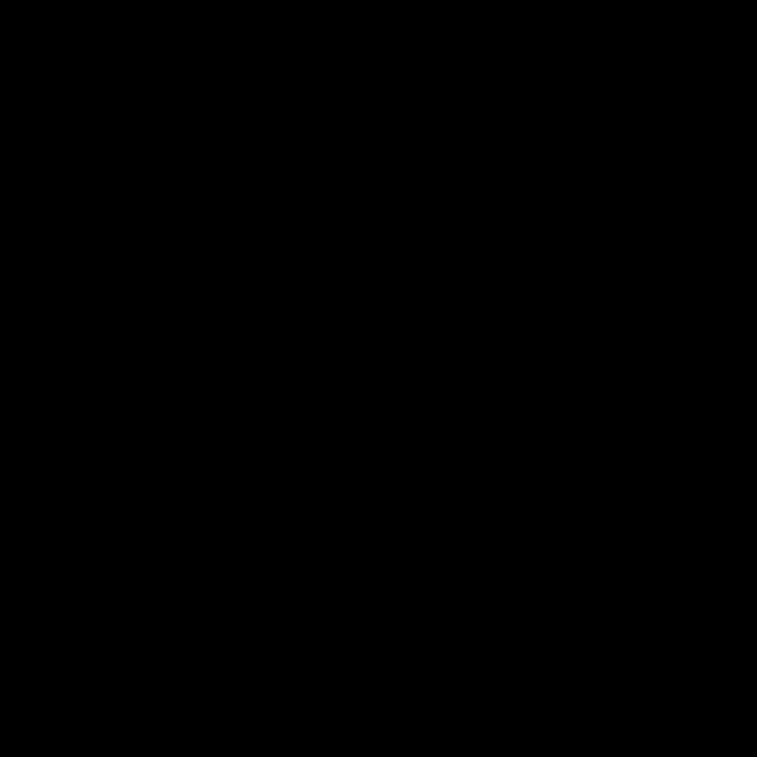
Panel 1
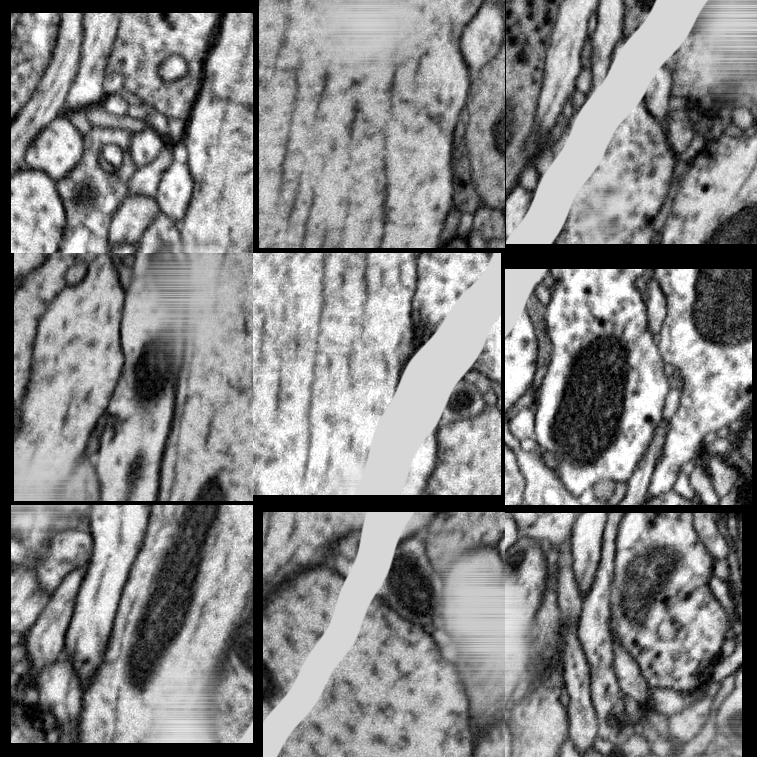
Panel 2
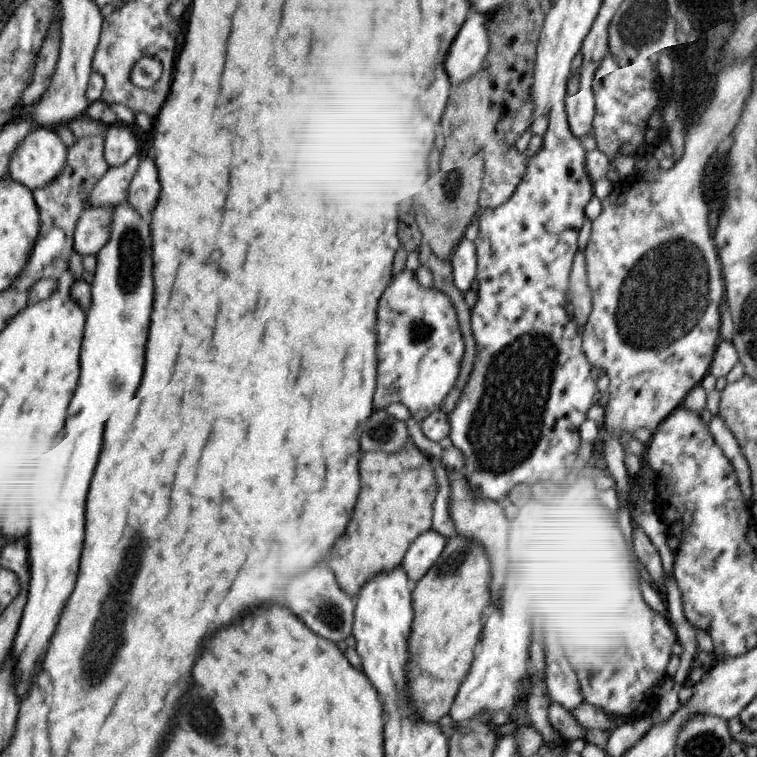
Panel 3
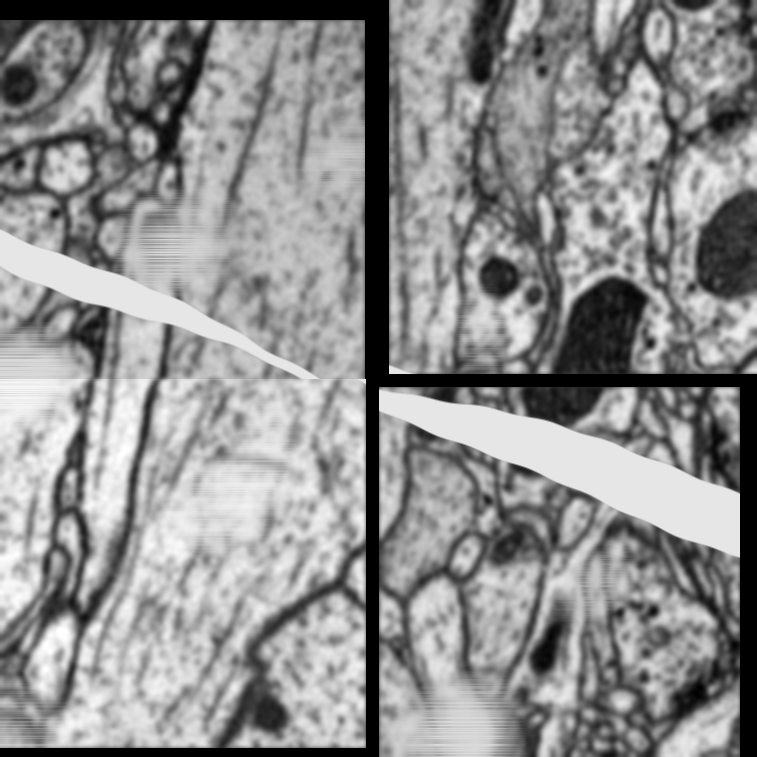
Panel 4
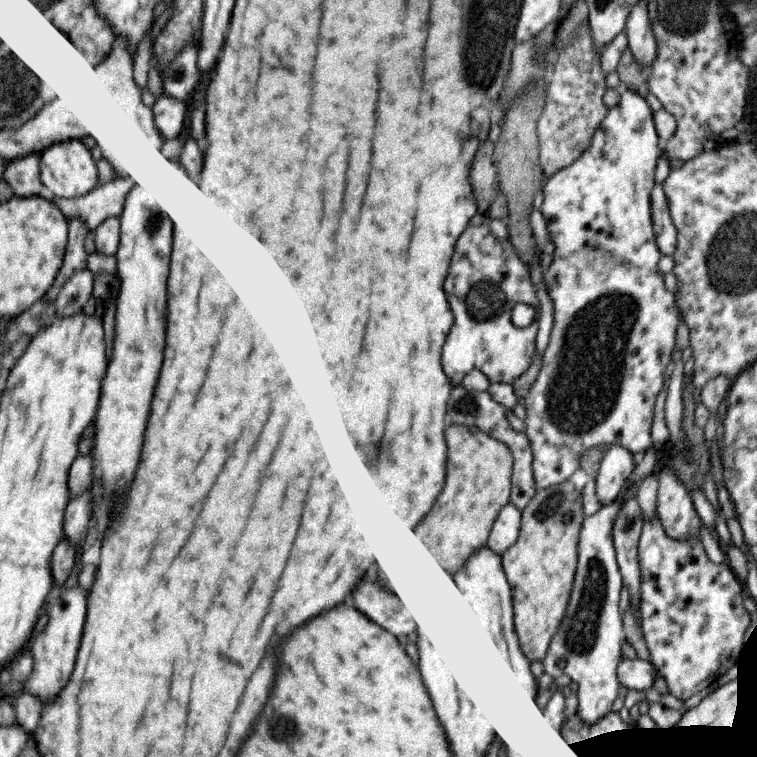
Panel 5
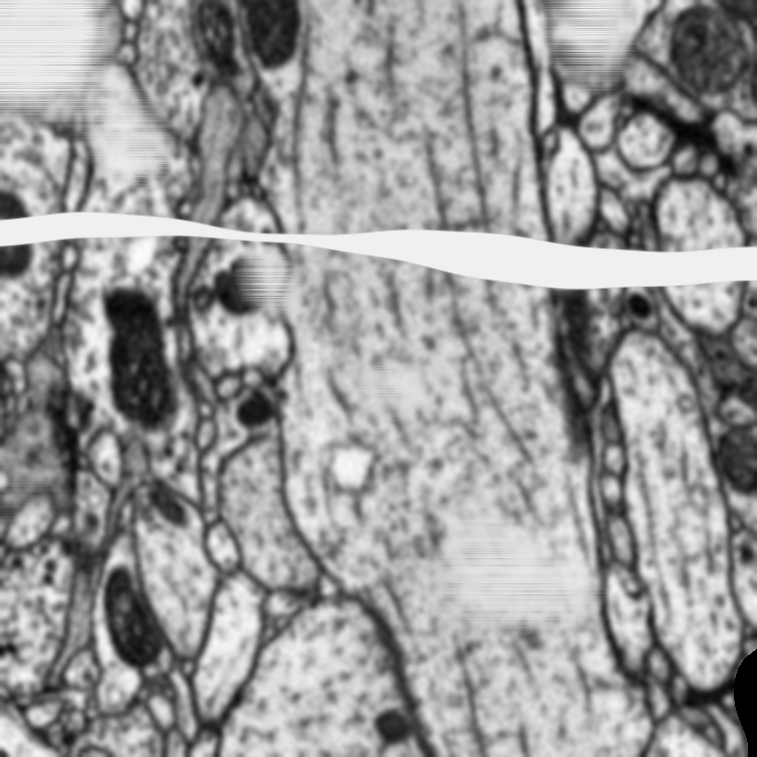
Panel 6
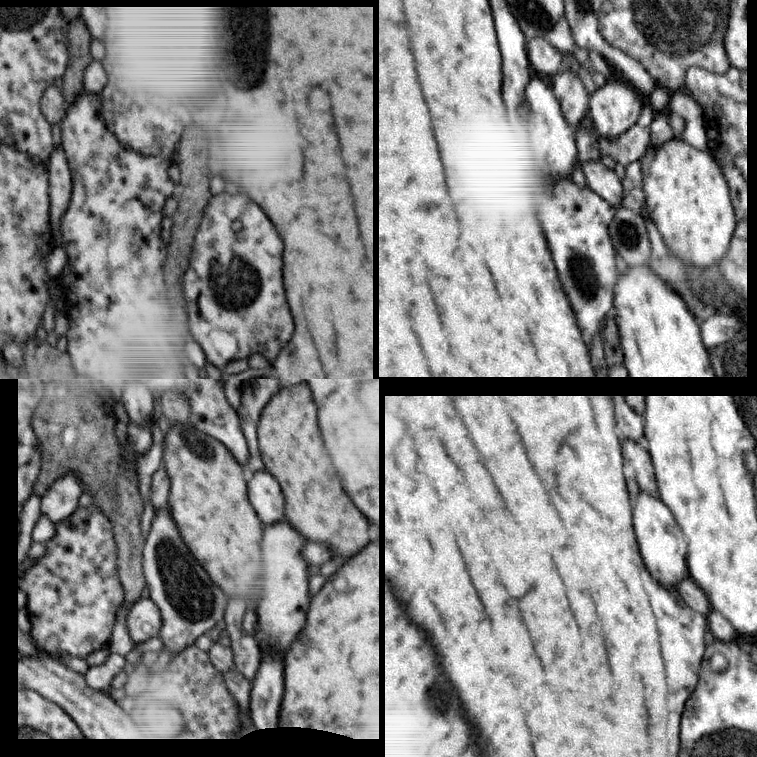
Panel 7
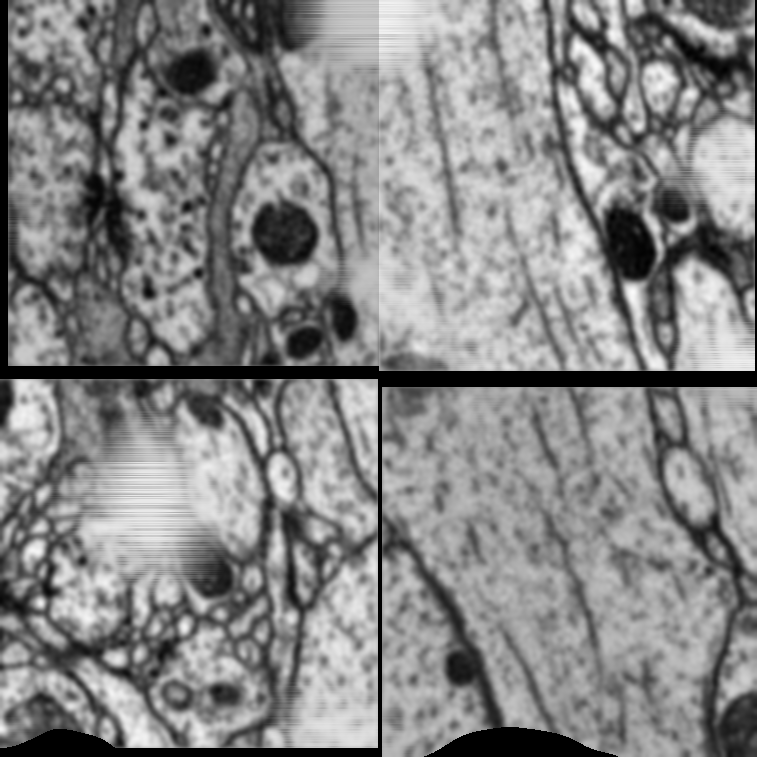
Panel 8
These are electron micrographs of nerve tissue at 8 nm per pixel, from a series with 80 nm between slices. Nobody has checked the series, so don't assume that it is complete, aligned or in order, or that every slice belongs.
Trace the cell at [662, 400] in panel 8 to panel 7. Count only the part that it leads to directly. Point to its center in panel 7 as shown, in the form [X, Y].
[641, 466]

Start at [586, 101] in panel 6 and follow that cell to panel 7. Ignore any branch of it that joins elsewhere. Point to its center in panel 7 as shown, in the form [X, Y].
[545, 60]

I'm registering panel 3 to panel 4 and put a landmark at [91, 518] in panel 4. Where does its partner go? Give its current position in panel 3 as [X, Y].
[45, 530]

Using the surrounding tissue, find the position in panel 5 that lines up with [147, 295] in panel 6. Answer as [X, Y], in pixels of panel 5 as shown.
[586, 307]

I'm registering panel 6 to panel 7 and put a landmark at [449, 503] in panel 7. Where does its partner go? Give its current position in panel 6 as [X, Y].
[418, 539]

